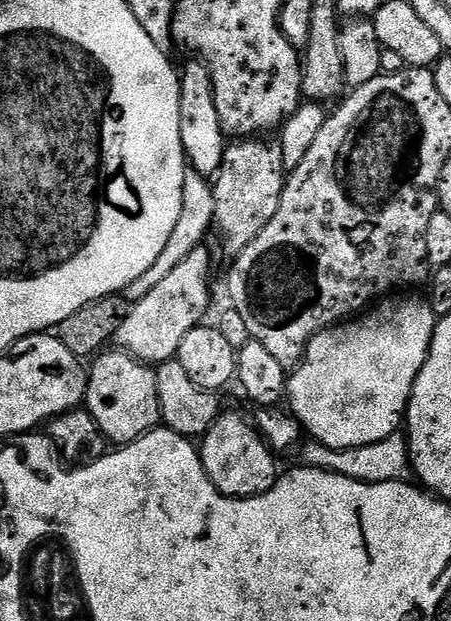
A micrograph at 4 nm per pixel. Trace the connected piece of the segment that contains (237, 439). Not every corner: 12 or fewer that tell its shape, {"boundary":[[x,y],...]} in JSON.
{"boundary":[[218,415],[200,440],[203,469],[225,495],[250,499],[279,478],[250,420]]}

